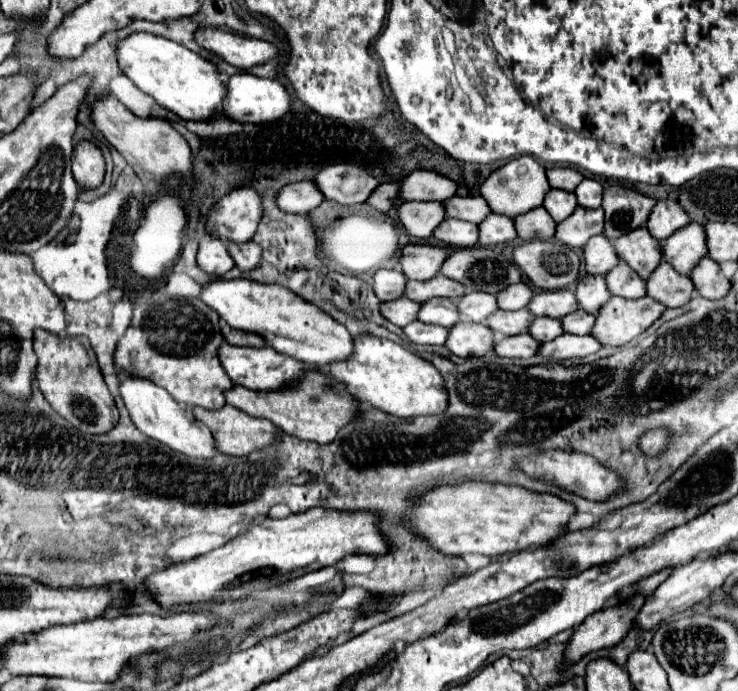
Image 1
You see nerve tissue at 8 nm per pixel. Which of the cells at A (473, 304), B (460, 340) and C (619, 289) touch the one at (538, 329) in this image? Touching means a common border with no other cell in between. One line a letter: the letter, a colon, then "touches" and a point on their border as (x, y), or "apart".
A: apart
B: apart
C: apart

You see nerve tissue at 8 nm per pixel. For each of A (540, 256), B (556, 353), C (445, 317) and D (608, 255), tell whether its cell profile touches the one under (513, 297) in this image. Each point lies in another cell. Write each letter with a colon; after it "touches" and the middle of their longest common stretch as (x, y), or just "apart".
A: touches (529, 284)
B: apart
C: apart
D: apart

